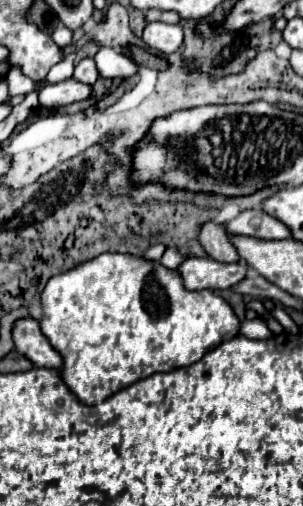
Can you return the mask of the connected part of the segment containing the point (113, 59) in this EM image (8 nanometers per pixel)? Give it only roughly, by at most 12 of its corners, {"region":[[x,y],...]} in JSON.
{"region":[[107,46],[94,60],[102,78],[130,78],[140,68],[128,54]]}

